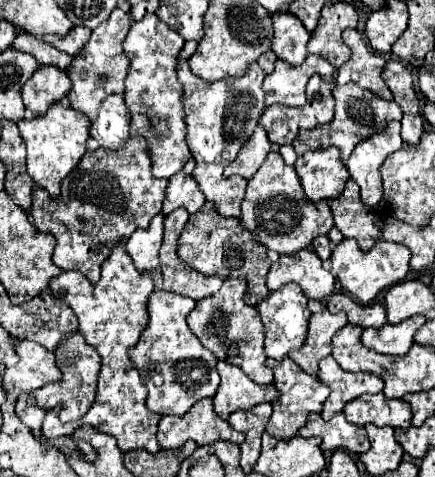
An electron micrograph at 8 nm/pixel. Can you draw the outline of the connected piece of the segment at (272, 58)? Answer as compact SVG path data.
M272 50L264 52L260 58L258 58L258 64L260 68L266 72L266 74L272 74L274 72L274 62L276 62L276 54Z

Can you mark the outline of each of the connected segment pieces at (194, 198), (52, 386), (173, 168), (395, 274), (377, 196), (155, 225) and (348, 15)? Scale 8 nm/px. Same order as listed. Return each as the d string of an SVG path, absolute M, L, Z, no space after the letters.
M180 172L178 180L170 180L170 188L168 188L168 196L164 200L162 214L168 216L176 208L186 208L188 214L194 214L194 212L198 212L200 206L204 206L204 202L206 202L206 198L200 192L196 180L192 176L186 176L184 172Z
M74 332L72 336L64 338L60 342L60 348L56 348L54 354L56 354L56 366L62 372L62 380L50 382L50 384L42 386L38 390L32 390L32 392L24 392L16 400L16 416L32 430L32 434L38 442L44 442L44 440L40 440L40 438L44 438L42 436L42 420L44 420L48 410L62 404L60 418L64 422L78 420L88 412L88 408L94 402L94 394L96 394L96 378L100 372L100 356L96 354L96 350L90 344L86 344L86 340L84 340L84 336L80 336L80 332Z
M156 14L132 22L124 40L124 52L130 58L130 70L124 88L124 102L132 114L130 132L146 138L152 154L152 174L156 178L174 176L190 158L190 150L186 146L182 88L176 78L176 58L182 46L184 38L170 30Z
M344 238L330 256L332 262L332 274L340 280L342 288L354 296L360 304L370 304L384 288L394 286L398 282L402 282L410 270L410 252L408 248L394 244L394 242L386 242L380 240L372 250L362 252L356 244L356 240L352 238Z
M392 122L390 128L382 128L362 140L352 156L346 162L350 178L360 186L362 202L368 206L378 206L382 200L382 180L380 180L380 166L390 152L402 148L400 138L400 122Z
M158 214L152 218L150 228L136 230L132 238L126 240L126 252L132 258L134 266L144 272L152 272L158 266L158 250L162 246L164 216Z
M336 2L322 8L320 22L310 36L308 52L324 56L334 68L342 66L350 58L350 50L342 42L342 30L356 28L358 14L350 4Z

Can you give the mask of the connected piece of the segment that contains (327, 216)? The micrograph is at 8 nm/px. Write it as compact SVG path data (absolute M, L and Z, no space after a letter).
M270 152L260 170L252 176L242 202L242 224L250 230L254 240L280 254L294 254L308 248L320 234L328 234L334 218L328 202L310 202L302 190L294 166L284 164L278 152Z

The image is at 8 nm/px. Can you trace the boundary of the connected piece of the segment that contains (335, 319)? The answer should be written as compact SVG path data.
M322 310L318 314L312 314L310 318L310 330L308 338L302 344L302 348L288 352L288 358L294 360L304 372L316 376L318 374L318 362L326 356L330 356L332 348L332 336L348 324L344 312L332 314L330 310Z

